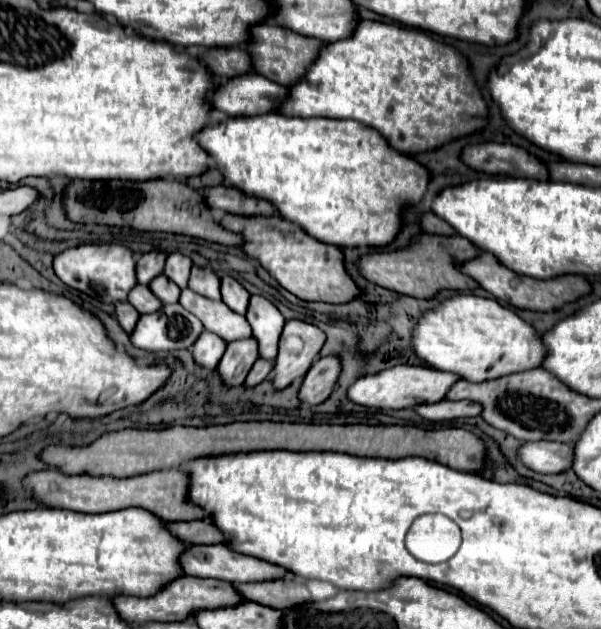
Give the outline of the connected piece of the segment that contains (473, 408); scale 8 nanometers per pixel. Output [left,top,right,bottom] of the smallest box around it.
[412,401,480,421]

